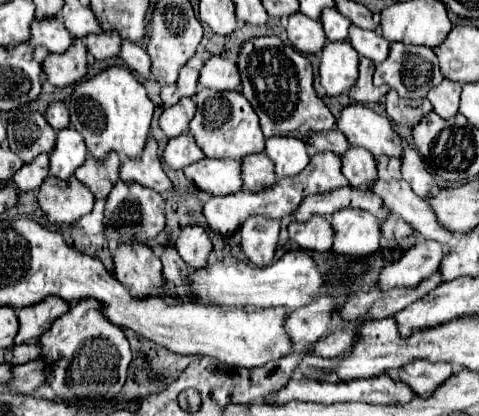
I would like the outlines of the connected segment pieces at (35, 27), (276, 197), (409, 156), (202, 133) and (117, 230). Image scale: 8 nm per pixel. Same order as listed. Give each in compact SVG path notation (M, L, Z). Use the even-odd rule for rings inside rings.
M60 18L34 20L32 22L32 44L46 46L48 52L62 54L62 52L66 52L66 48L70 48L72 36L70 36L70 32L66 32Z
M316 152L310 158L310 164L294 178L282 178L276 186L266 188L262 192L236 192L230 196L212 196L206 204L204 204L204 218L208 222L208 228L212 228L214 232L220 232L222 236L232 236L250 216L266 216L272 220L282 220L286 216L290 216L290 212L294 212L294 208L298 208L298 204L310 196L310 194L322 194L322 192L332 192L336 188L348 186L348 180L342 176L340 172L342 160L338 154L334 152Z
M408 144L404 146L404 156L402 156L402 178L410 184L410 188L422 196L422 198L430 198L432 196L432 188L434 188L434 178L432 174L426 170L424 160L418 156L418 152L414 148L408 148Z
M202 88L194 96L198 110L190 122L190 134L208 158L232 158L242 160L244 156L258 154L264 150L264 134L258 124L258 116L250 102L240 92L216 92Z
M118 182L106 200L104 216L102 216L104 234L106 234L110 248L116 248L130 240L138 240L146 244L148 240L156 238L156 234L164 228L164 214L160 212L160 204L162 204L162 194L150 188L142 188L140 184Z

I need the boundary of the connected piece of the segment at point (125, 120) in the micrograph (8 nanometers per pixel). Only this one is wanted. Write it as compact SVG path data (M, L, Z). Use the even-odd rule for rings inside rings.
M108 68L92 80L84 80L74 86L72 96L66 100L70 110L70 126L82 134L88 152L104 162L110 152L124 154L132 160L142 156L148 140L150 122L154 114L154 104L146 96L144 86L126 68Z

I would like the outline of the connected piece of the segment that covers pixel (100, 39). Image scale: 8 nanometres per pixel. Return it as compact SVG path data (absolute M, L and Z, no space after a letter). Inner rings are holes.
M102 32L98 36L86 36L86 48L96 60L106 60L106 58L116 58L122 46L122 38L118 32Z

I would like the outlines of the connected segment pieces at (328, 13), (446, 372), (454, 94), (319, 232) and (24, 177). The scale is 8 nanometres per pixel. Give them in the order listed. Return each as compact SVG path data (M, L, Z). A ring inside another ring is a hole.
M336 8L324 10L322 24L324 24L324 30L326 30L326 38L330 42L344 42L344 40L348 40L350 20L346 20L346 16L342 16Z
M414 360L400 370L400 380L404 380L418 396L432 396L434 390L454 374L450 364L430 364L426 360Z
M444 80L438 88L430 90L428 100L434 104L434 112L442 118L452 118L454 112L458 112L462 86L452 80Z
M312 216L306 224L288 224L290 238L308 252L332 252L334 230L328 218Z
M40 154L34 160L34 164L26 164L14 174L14 182L20 192L38 190L46 178L48 178L48 154Z

